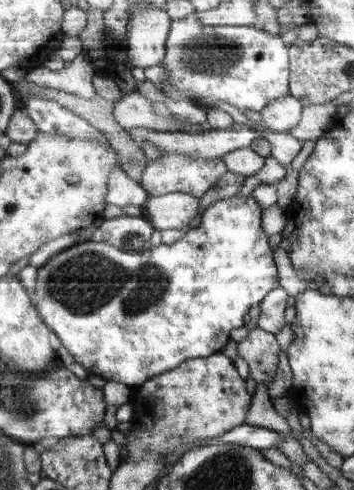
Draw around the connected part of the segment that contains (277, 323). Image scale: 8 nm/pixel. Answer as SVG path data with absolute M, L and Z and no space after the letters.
M277 287L265 296L261 301L258 326L268 330L269 333L276 334L285 327L285 310L289 295L281 288Z

